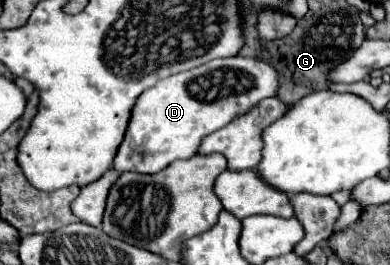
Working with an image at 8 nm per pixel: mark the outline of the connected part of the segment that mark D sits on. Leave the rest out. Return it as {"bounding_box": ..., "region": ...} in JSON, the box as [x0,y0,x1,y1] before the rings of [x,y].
{"bounding_box":[114,55,278,173],"region":[[[240,55],[214,59],[202,67],[158,81],[158,85],[146,89],[134,103],[126,135],[114,157],[114,169],[118,173],[158,173],[176,159],[196,155],[202,137],[228,125],[258,101],[274,97],[276,87],[278,75],[268,63]]]}

